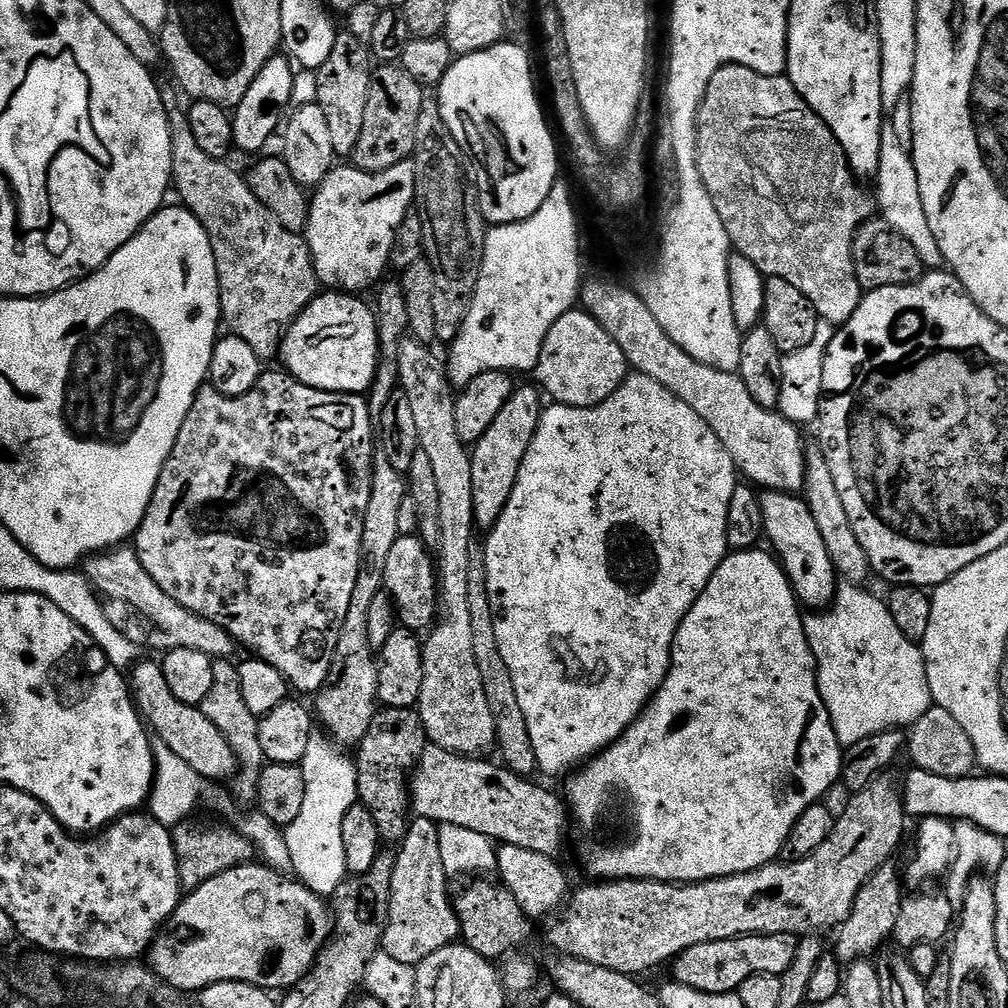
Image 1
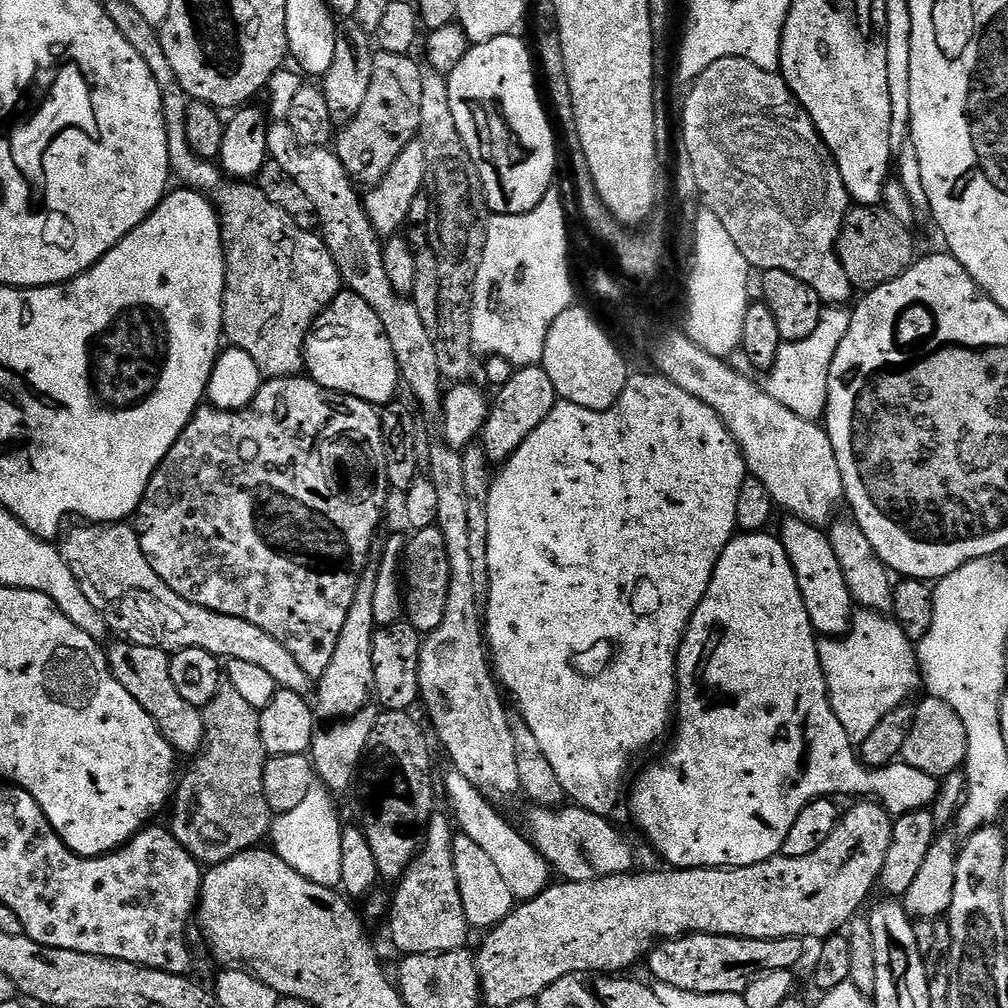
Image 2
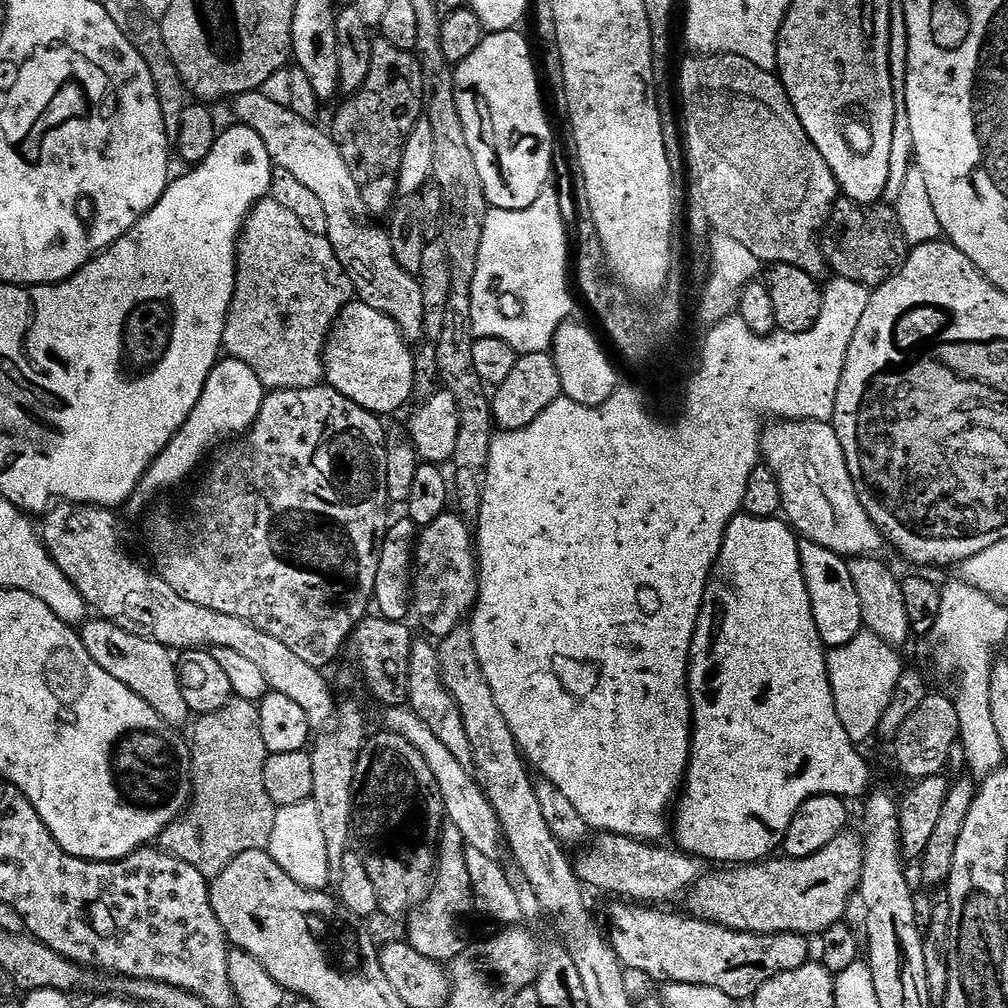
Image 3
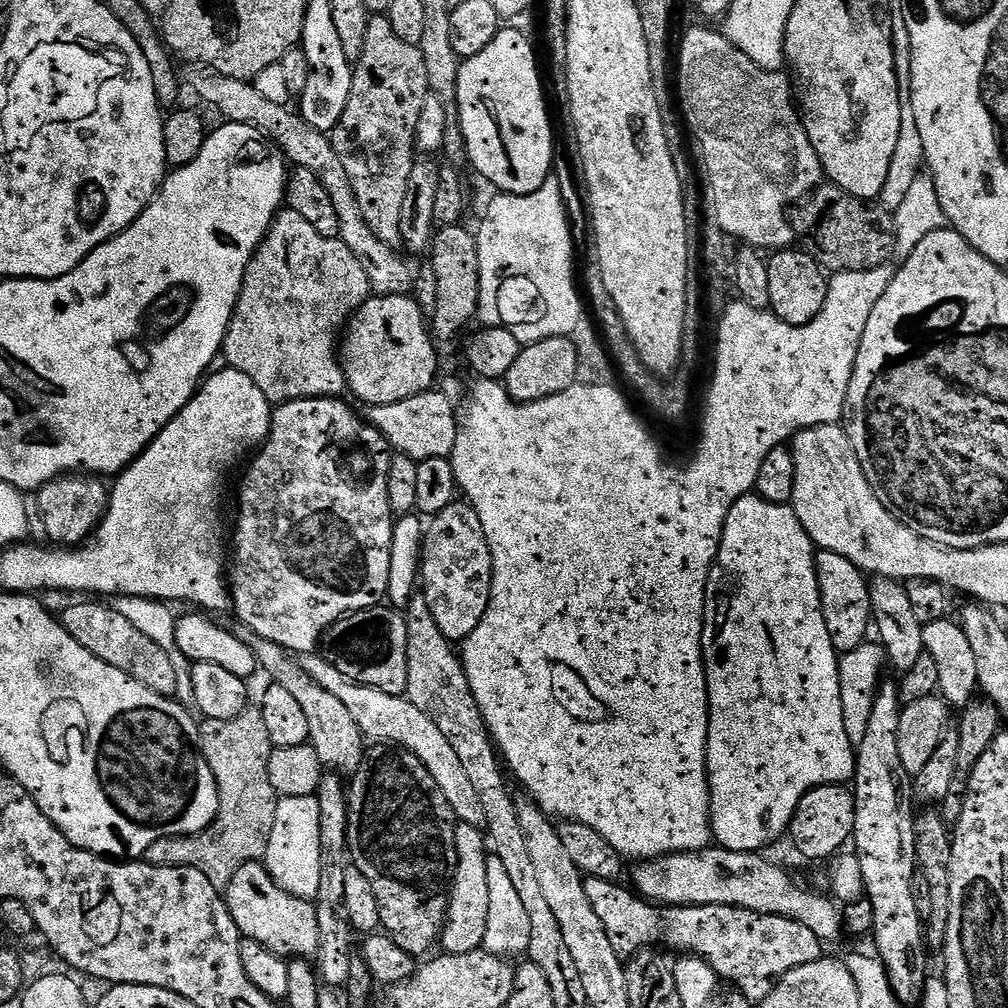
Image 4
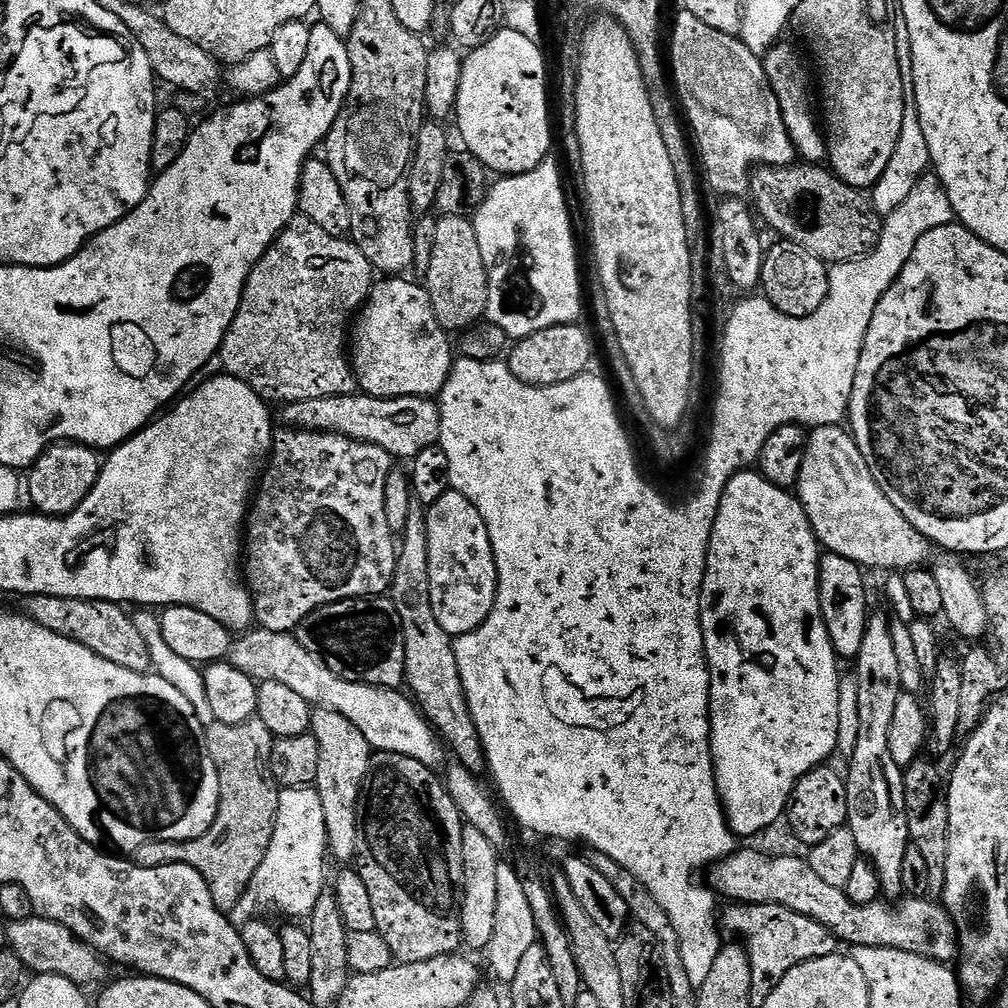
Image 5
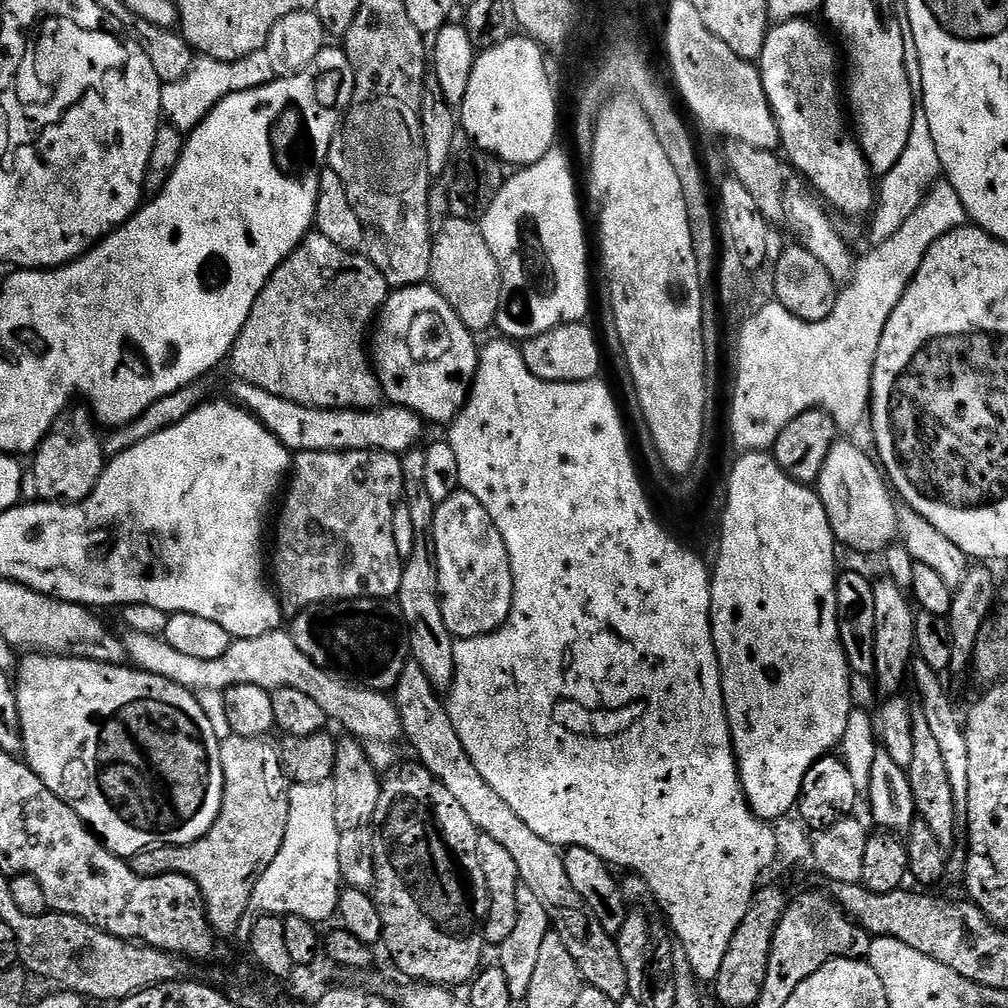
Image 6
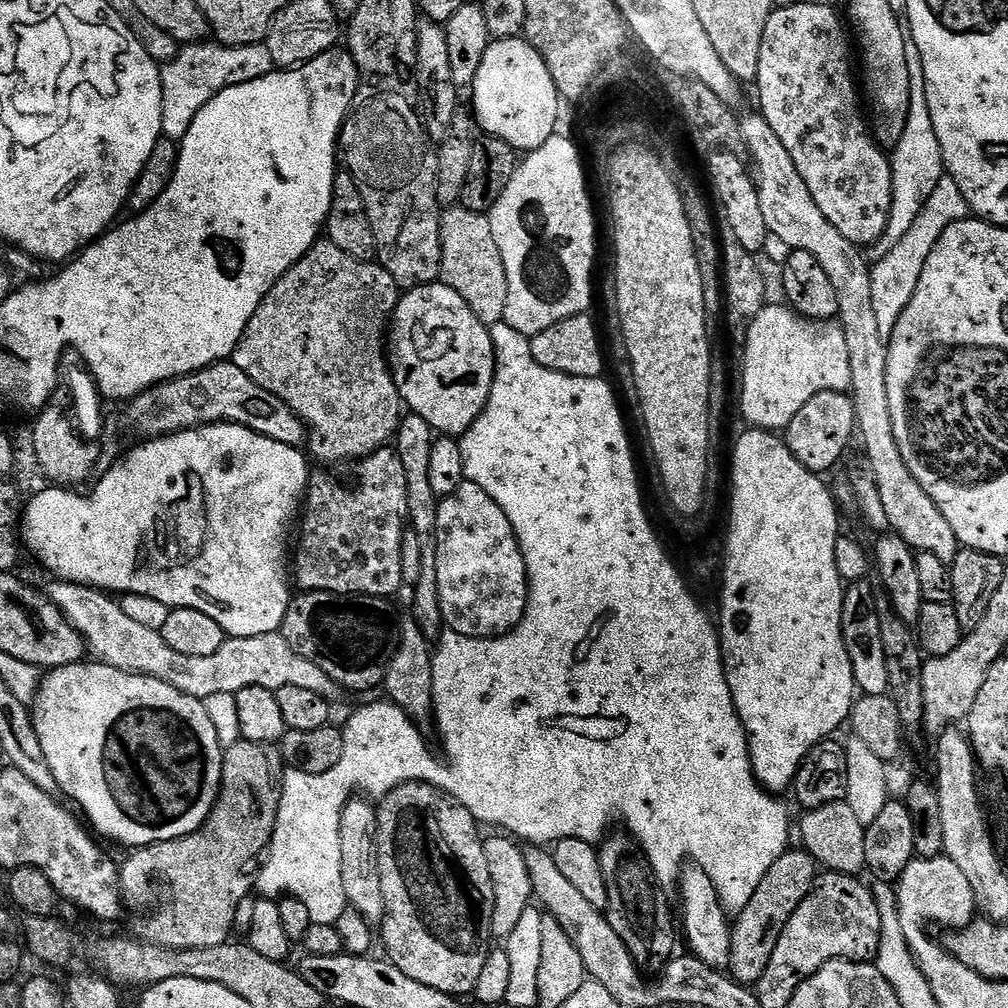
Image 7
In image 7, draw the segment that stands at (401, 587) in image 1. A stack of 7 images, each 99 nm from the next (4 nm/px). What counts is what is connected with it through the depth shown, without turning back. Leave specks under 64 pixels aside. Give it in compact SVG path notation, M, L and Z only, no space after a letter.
M465 479L454 494L443 497L437 506L436 573L438 598L444 624L463 636L487 640L512 632L522 622L528 610L528 575L524 554L511 520L494 500L474 482Z

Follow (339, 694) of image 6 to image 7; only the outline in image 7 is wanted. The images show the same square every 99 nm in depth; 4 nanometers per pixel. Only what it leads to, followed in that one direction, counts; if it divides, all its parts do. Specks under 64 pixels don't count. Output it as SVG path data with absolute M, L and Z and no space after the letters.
M52 582L46 588L46 595L49 600L53 600L58 606L58 610L74 628L82 634L87 649L92 652L97 661L101 664L109 664L112 668L117 668L123 672L132 672L136 676L149 676L158 678L178 690L182 694L190 694L196 700L209 700L214 694L235 694L246 690L250 686L262 686L276 693L282 686L299 686L306 690L314 690L329 698L335 697L338 686L321 668L314 666L302 654L298 654L286 642L286 638L280 632L270 634L258 634L254 638L228 638L214 654L209 654L206 658L194 658L190 654L178 654L178 650L166 646L166 642L160 637L159 632L150 630L147 626L142 626L139 622L134 622L122 609L119 603L109 593L101 592L98 588L87 588L84 584L65 584L63 582Z

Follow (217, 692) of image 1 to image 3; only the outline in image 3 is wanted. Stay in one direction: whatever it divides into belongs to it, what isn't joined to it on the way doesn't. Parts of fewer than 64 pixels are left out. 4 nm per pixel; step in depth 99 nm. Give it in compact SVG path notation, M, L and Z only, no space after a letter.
M233 698L222 710L214 710L210 714L197 719L196 729L190 735L192 749L192 799L179 820L176 820L161 834L158 847L161 852L168 852L174 858L194 866L198 874L202 874L209 882L216 879L238 854L246 854L246 850L265 850L270 842L270 834L274 834L274 818L276 804L270 802L270 794L266 794L264 767L270 753L266 750L266 742L262 742L262 722L259 707L250 700Z

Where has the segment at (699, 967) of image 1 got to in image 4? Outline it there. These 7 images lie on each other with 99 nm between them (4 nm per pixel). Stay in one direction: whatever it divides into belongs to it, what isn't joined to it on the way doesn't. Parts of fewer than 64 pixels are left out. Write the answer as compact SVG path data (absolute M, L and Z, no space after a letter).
M585 879L586 898L590 898L590 906L594 906L594 914L602 921L606 929L606 938L610 938L610 946L614 946L614 954L622 961L629 961L639 952L653 946L673 948L680 954L691 954L695 959L704 960L721 980L729 980L731 987L740 992L758 1006L774 990L774 986L790 970L798 970L798 966L806 966L810 962L821 959L822 941L816 937L810 926L802 926L802 922L791 920L785 916L771 916L745 908L734 906L694 906L693 908L677 908L675 906L657 906L637 894L631 887L619 888L621 885L614 880Z

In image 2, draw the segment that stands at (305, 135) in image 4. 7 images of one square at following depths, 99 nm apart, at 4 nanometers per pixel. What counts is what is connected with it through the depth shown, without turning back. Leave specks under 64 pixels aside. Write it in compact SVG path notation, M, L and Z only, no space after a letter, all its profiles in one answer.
M287 122L268 124L268 154L271 160L278 162L278 166L282 166L282 170L286 170L286 174L290 174L290 178L294 178L294 182L298 182L298 186L302 186L302 190L306 190L306 198L310 198L316 211L324 244L340 268L340 279L347 291L361 296L366 306L378 314L400 367L403 387L412 391L425 417L439 417L442 412L442 377L438 370L436 341L422 322L422 314L418 314L415 304L411 299L396 295L392 283L386 278L382 238L374 230L361 193L356 193L357 185L348 175L346 166L342 166L335 151L327 147L301 144Z

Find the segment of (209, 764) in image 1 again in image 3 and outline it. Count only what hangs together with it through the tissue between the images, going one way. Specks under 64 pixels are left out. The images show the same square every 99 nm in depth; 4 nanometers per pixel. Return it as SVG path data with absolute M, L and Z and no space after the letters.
M103 618L85 620L79 634L86 650L90 650L90 658L94 658L106 674L118 678L118 682L134 690L134 694L138 694L138 698L142 698L142 702L146 702L146 706L150 706L150 710L154 710L154 714L162 717L169 726L181 726L190 719L186 698L182 698L178 682L177 657L165 644L130 634L112 620Z

